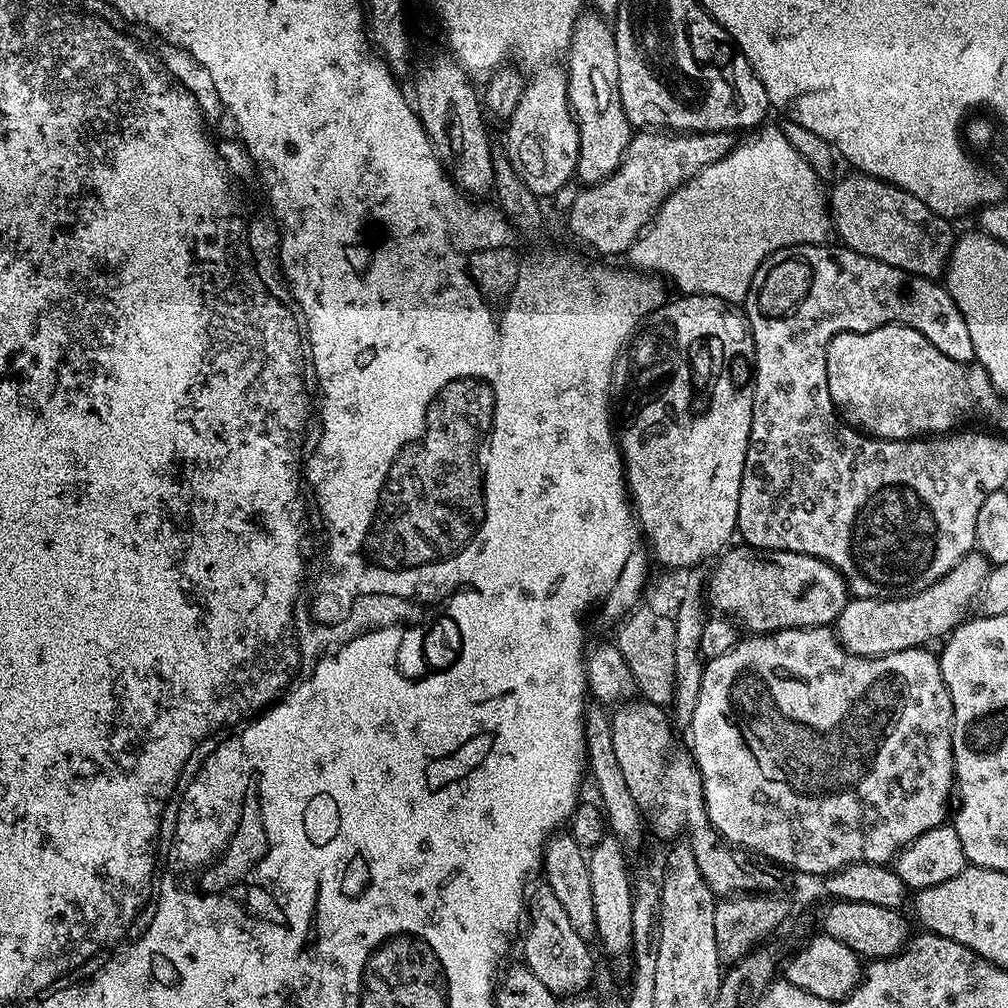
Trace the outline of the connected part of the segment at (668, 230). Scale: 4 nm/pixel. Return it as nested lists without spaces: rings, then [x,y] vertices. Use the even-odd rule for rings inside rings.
[[[761,127],[758,134],[756,134],[760,136],[754,137],[753,140],[748,140],[745,144],[737,143],[732,151],[725,154],[721,160],[714,162],[710,166],[706,166],[693,180],[686,181],[679,190],[672,192],[666,197],[664,205],[652,217],[652,223],[640,233],[639,238],[633,242],[631,248],[626,253],[626,259],[632,263],[629,265],[633,269],[645,274],[659,274],[669,281],[672,279],[680,287],[679,291],[684,294],[717,296],[729,302],[742,302],[748,297],[748,291],[753,288],[752,279],[754,278],[754,270],[758,270],[758,266],[762,266],[762,262],[767,256],[795,244],[822,244],[829,239],[828,235],[830,237],[833,235],[834,229],[826,199],[825,185],[822,183],[820,177],[816,175],[814,169],[808,165],[806,158],[802,158],[802,154],[798,154],[798,150],[794,150],[794,146],[790,146],[790,142],[784,134],[783,127],[768,127]]]

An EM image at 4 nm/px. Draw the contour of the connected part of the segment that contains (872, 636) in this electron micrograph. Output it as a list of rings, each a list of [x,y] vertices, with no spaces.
[[[973,550],[961,558],[954,570],[934,582],[934,586],[916,592],[913,596],[874,600],[849,599],[842,614],[838,614],[836,619],[836,636],[842,647],[853,656],[885,656],[898,650],[931,645],[931,640],[939,641],[947,637],[949,632],[964,623],[969,615],[968,607],[972,603],[975,605],[984,591],[989,571],[988,559],[981,556],[979,551]]]

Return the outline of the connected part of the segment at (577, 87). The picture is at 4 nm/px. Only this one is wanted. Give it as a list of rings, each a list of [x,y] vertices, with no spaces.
[[[595,10],[581,11],[572,31],[572,42],[566,53],[568,106],[576,120],[580,149],[575,175],[580,184],[598,184],[622,162],[634,129],[622,110],[618,94],[618,50],[613,25]]]

